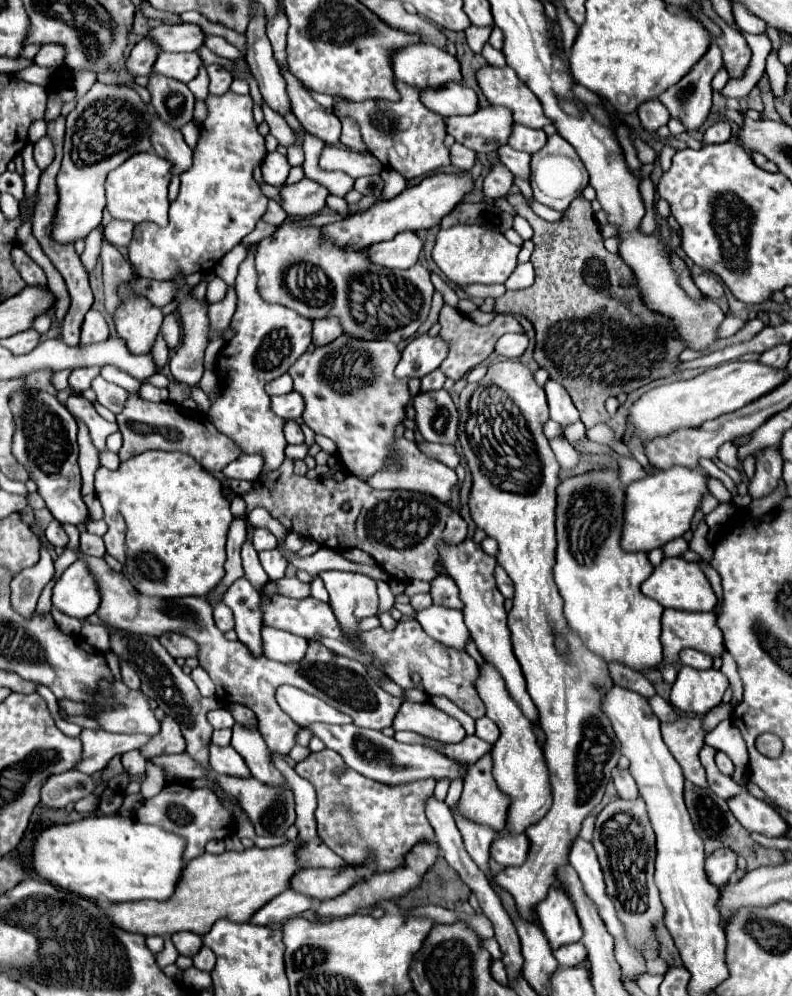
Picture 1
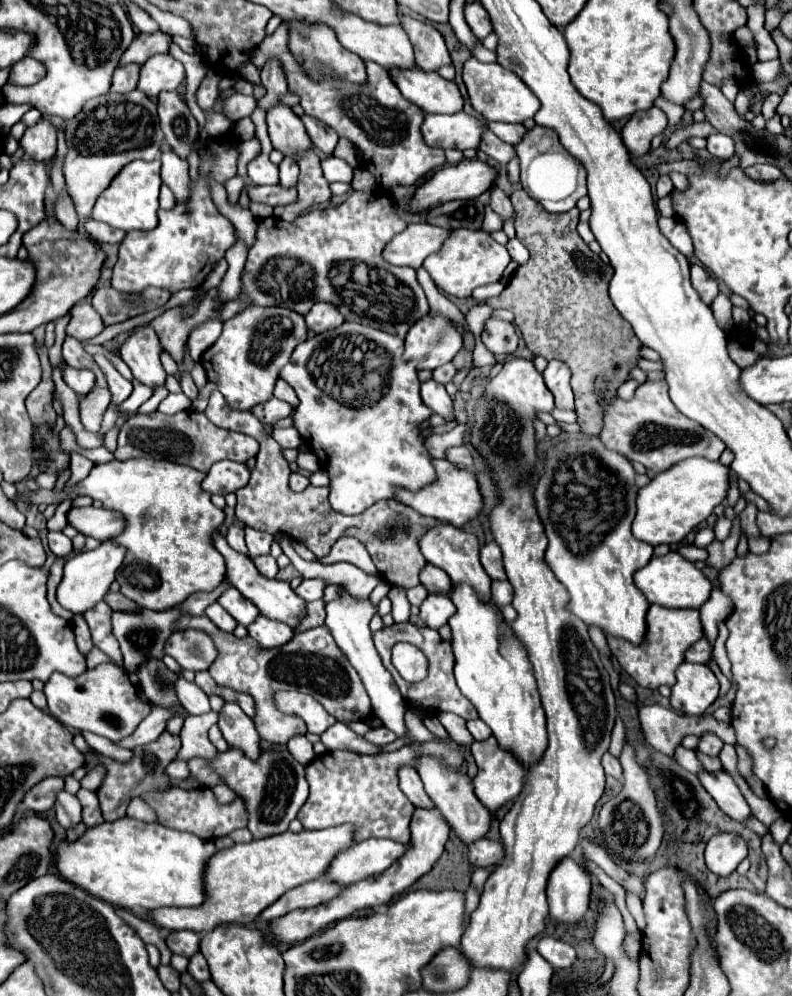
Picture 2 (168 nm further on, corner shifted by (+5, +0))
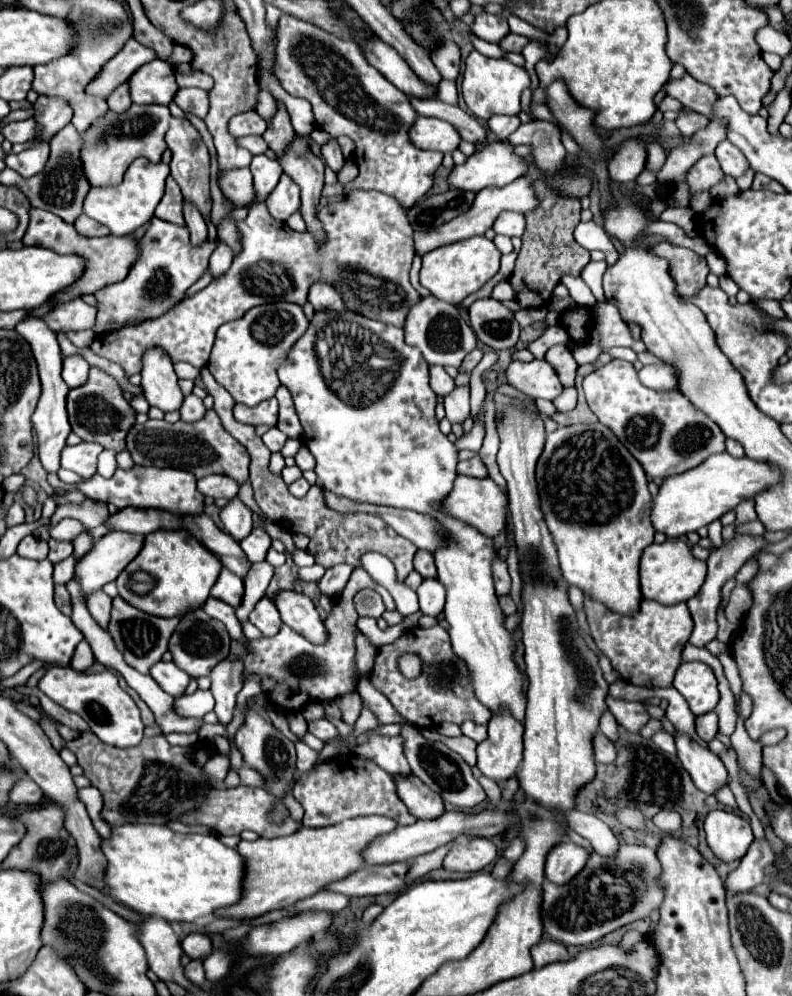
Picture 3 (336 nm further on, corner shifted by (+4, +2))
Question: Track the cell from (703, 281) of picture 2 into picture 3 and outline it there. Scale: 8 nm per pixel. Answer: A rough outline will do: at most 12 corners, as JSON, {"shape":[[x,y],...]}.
{"shape":[[669,243],[651,253],[669,261],[679,295],[695,295],[709,273],[705,257]]}

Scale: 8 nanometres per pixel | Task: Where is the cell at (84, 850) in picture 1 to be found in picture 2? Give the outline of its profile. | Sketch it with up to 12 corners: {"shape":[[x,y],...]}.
{"shape":[[122,817],[60,841],[62,879],[134,913],[196,907],[214,841]]}

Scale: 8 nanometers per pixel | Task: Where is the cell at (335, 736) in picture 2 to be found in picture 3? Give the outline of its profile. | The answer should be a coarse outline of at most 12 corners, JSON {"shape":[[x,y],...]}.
{"shape":[[311,721],[309,733],[321,741],[339,735],[335,725],[325,721]]}

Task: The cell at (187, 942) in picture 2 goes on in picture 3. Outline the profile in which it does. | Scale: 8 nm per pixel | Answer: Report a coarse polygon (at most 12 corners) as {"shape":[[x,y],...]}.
{"shape":[[191,933],[181,947],[203,961],[213,951],[209,935]]}

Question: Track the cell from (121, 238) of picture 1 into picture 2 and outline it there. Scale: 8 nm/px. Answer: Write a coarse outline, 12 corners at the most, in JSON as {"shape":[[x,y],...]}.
{"shape":[[96,219],[86,221],[86,231],[100,243],[120,243],[124,231],[116,231]]}

